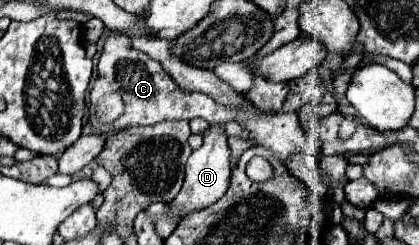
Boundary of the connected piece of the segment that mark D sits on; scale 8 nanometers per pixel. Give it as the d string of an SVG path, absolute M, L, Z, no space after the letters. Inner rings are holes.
M209 125L209 129L205 131L205 141L203 141L201 149L193 151L189 161L187 161L183 187L177 193L177 197L169 203L167 215L169 217L177 217L177 221L181 221L189 213L201 211L201 209L213 205L215 201L219 201L227 193L227 189L229 189L229 177L231 177L229 155L231 155L231 149L229 149L227 135L225 135L223 127L221 125Z

